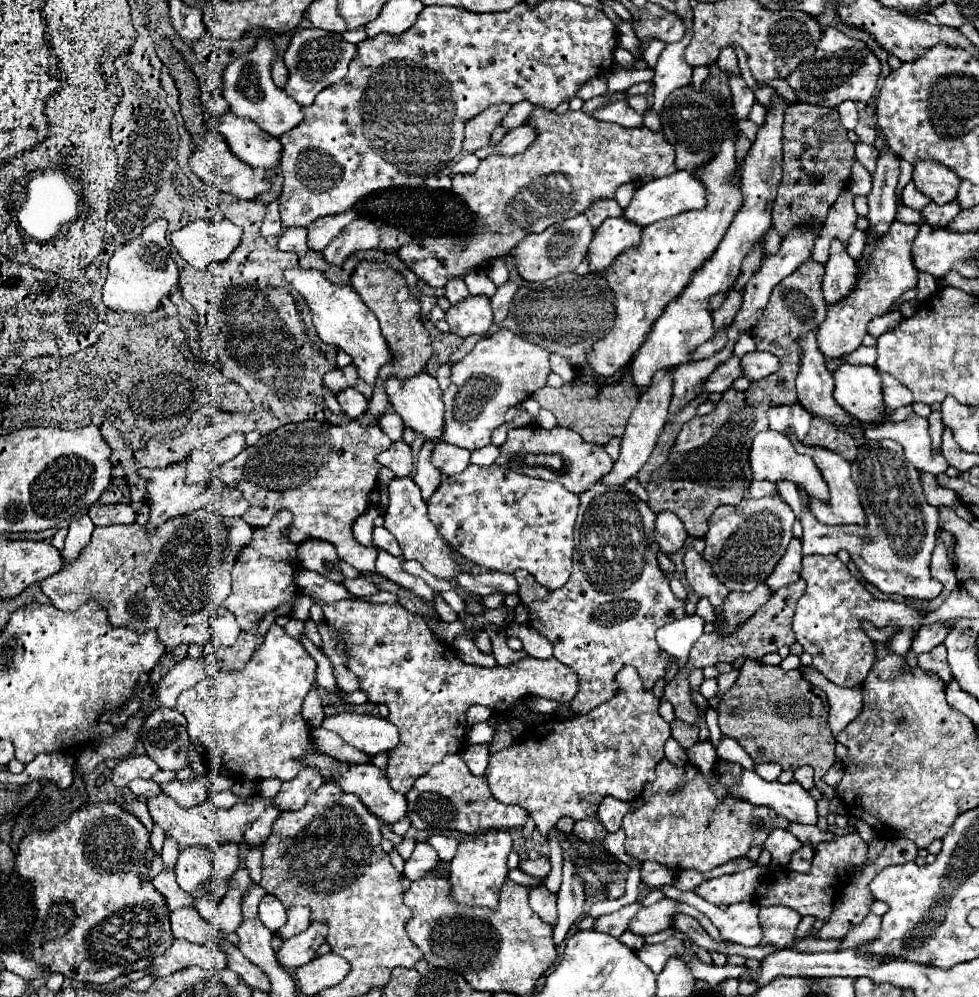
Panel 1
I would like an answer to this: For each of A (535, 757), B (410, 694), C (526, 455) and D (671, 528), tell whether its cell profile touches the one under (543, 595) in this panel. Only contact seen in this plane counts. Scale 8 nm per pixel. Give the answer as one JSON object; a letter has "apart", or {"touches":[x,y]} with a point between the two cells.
{"A":{"touches":[616,687]},"B":{"touches":[575,674]},"C":{"touches":[590,486]},"D":{"touches":[653,534]}}

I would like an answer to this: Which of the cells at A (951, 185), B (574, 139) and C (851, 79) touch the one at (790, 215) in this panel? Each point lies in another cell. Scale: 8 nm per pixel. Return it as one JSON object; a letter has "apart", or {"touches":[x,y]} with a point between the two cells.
{"A":"apart","B":"apart","C":{"touches":[817,105]}}

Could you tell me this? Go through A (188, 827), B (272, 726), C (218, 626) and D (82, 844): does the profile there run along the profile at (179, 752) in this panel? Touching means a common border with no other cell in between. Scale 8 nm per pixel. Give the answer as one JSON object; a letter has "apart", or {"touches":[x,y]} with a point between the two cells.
{"A":"apart","B":{"touches":[187,724]},"C":"apart","D":"apart"}

